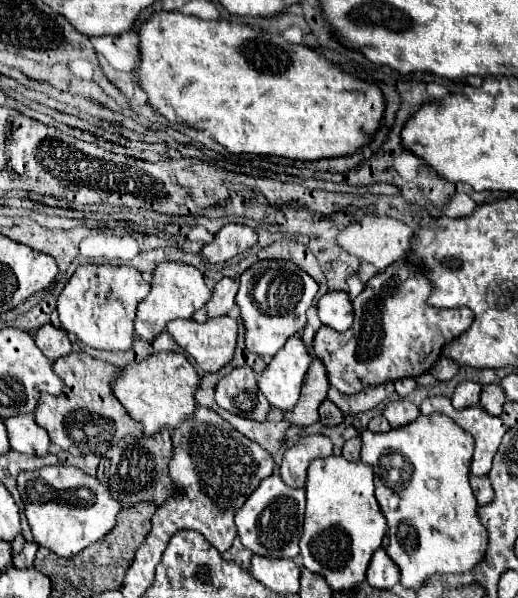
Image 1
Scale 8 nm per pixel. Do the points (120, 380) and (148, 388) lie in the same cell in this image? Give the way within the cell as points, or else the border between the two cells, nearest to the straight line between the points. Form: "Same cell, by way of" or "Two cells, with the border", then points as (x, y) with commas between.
Same cell, by way of (133, 386)

